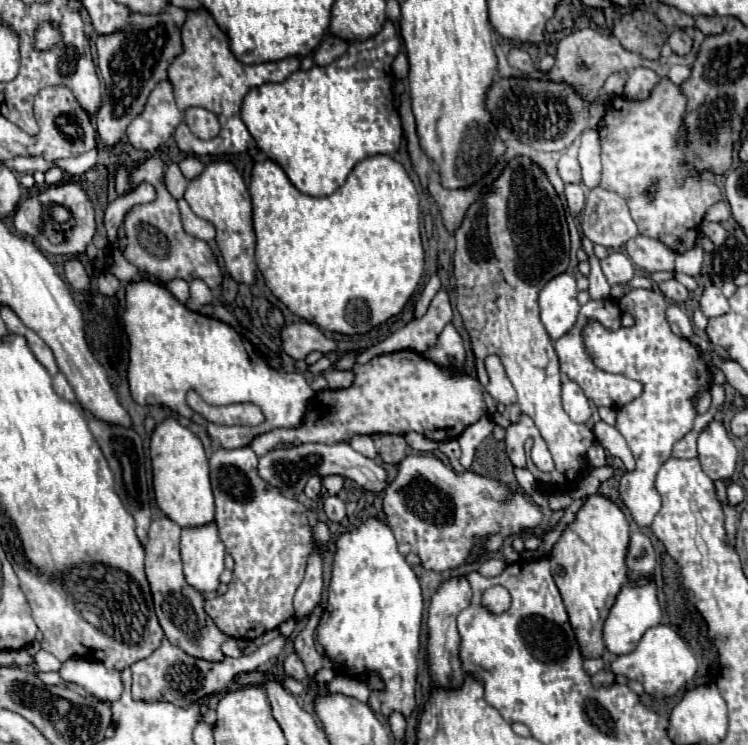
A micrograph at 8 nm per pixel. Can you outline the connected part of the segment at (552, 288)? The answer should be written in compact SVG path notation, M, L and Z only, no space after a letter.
M560 274L560 276L552 278L542 288L542 292L540 292L540 320L552 340L558 340L566 332L570 332L570 328L576 324L576 318L580 312L580 304L576 300L576 296L578 296L578 288L576 288L576 278L572 274Z

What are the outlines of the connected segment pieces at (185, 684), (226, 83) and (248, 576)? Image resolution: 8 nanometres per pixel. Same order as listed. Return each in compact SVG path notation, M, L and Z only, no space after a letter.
M280 634L272 642L258 646L258 650L252 654L244 654L240 658L226 658L222 662L206 662L206 660L198 660L198 658L188 656L186 652L182 652L178 646L170 644L164 638L160 648L152 656L130 666L130 670L132 670L132 698L146 700L146 702L166 700L170 704L178 704L178 708L190 708L190 704L196 704L202 698L228 688L228 684L234 680L234 676L238 672L262 668L262 666L270 664L288 648L288 644L290 644L290 638Z
M188 12L186 24L182 28L184 52L170 64L168 80L174 88L174 98L178 108L184 112L186 108L206 108L216 114L220 122L220 134L212 140L196 138L186 124L180 124L174 132L176 144L182 152L192 156L218 156L218 154L238 154L256 146L248 128L240 118L240 106L244 96L264 84L264 82L282 82L286 76L300 68L300 60L296 56L276 60L276 62L260 62L260 64L242 64L230 50L228 36L218 28L214 18L206 12Z
M250 446L214 452L210 458L210 480L220 538L236 564L228 590L204 602L206 614L228 636L254 640L294 616L294 592L314 550L308 510L302 504L300 520L300 502L282 496L278 488L270 488L258 476L258 456Z

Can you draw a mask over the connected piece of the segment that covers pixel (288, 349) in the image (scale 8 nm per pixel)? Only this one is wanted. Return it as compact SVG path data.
M294 322L282 328L282 348L294 360L304 360L314 350L330 354L336 346L338 342L334 338L324 336L316 324Z

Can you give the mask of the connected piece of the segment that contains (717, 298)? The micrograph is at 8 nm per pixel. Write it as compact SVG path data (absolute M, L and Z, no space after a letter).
M708 286L700 298L700 310L704 312L706 318L714 318L714 316L722 316L726 314L728 308L728 300L724 298L722 290L716 286Z

